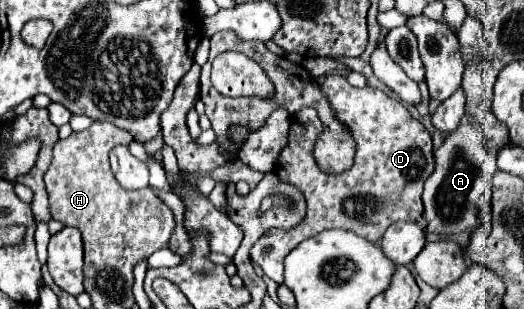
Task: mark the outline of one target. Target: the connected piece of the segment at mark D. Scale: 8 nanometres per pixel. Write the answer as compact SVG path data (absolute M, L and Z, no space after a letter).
M327 76L321 84L321 92L335 110L335 118L357 142L355 162L343 174L325 174L313 156L315 142L323 130L317 111L304 108L293 116L289 144L279 154L275 172L281 180L295 184L303 192L307 200L307 218L293 230L271 230L251 248L251 260L277 284L283 284L283 258L299 242L323 230L353 230L371 242L379 242L391 224L401 220L417 222L423 216L423 184L435 170L431 136L401 102L371 86L353 88L343 76Z

